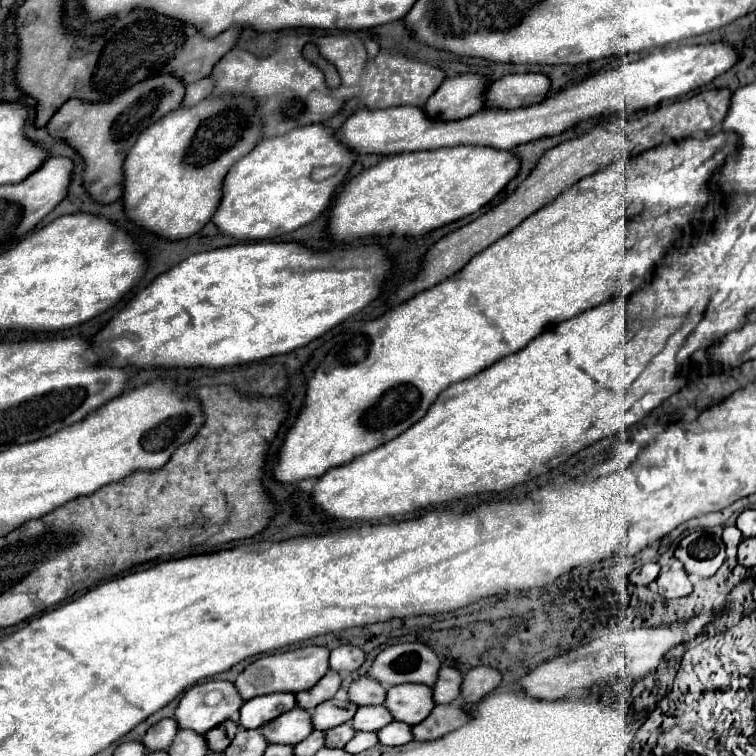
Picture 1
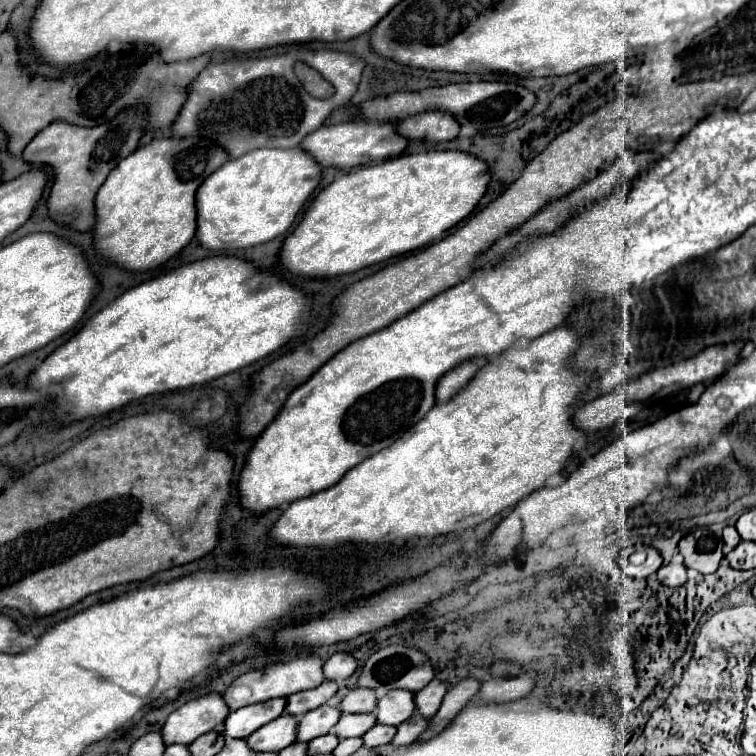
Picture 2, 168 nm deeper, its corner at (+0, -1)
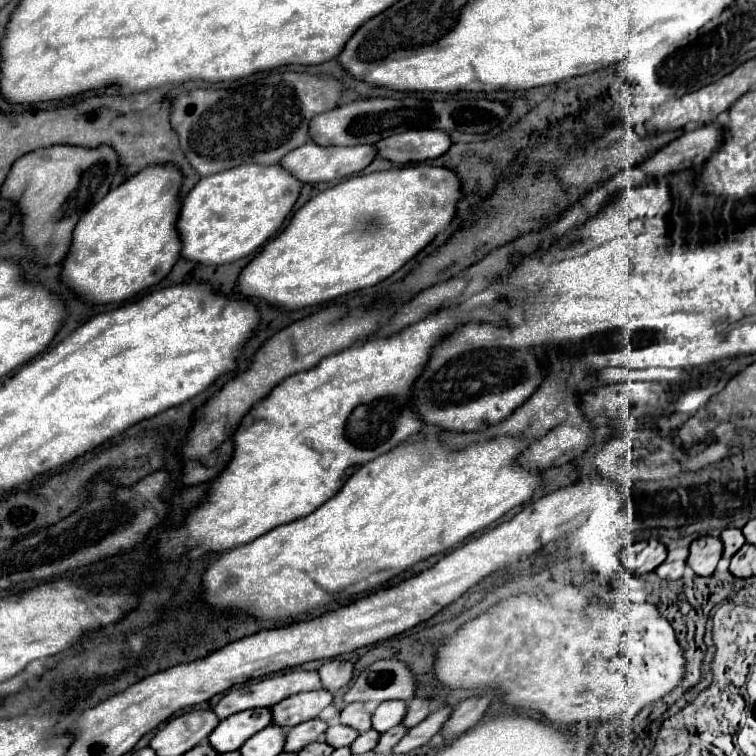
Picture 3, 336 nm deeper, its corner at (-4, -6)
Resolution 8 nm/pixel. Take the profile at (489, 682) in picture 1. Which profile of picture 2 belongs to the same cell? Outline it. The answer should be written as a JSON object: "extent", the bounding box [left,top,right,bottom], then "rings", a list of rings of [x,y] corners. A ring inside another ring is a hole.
{"extent":[420,677,480,741],"rings":[[[474,677],[462,679],[458,685],[450,687],[450,691],[446,693],[440,711],[432,717],[432,727],[420,737],[420,741],[426,741],[430,737],[434,737],[436,733],[440,733],[444,727],[448,727],[452,723],[452,719],[466,707],[466,703],[480,691],[480,681]]]}

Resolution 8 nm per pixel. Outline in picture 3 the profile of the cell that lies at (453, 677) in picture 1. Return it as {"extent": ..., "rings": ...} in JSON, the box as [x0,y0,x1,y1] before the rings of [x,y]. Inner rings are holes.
{"extent":[402,698,430,728],"rings":[[[414,698],[414,700],[408,702],[408,710],[406,710],[406,714],[404,714],[402,726],[412,728],[412,726],[416,726],[418,722],[422,722],[428,714],[430,714],[430,700]]]}

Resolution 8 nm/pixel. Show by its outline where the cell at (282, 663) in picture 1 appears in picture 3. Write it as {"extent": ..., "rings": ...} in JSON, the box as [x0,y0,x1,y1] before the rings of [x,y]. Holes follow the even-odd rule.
{"extent":[212,670,322,720],"rings":[[[306,670],[278,672],[274,676],[262,678],[260,682],[250,682],[240,688],[228,690],[212,710],[220,720],[224,720],[230,714],[242,710],[270,708],[292,694],[308,690],[322,690],[318,672],[306,672]]]}

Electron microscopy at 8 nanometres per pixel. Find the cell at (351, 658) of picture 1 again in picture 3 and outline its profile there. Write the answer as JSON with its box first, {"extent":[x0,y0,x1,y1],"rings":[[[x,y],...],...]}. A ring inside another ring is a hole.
{"extent":[318,660,352,692],"rings":[[[328,660],[318,668],[318,676],[322,680],[322,686],[330,692],[336,692],[338,688],[346,686],[352,680],[352,662],[340,662],[340,660]]]}

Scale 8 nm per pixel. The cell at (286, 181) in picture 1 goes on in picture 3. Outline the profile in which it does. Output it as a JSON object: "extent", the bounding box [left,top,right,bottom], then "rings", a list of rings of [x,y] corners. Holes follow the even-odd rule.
{"extent":[176,164,302,264],"rings":[[[280,164],[274,166],[238,166],[226,172],[218,172],[206,178],[200,178],[198,184],[186,194],[182,200],[182,208],[178,212],[176,230],[182,242],[180,256],[198,264],[230,264],[244,256],[254,254],[260,246],[264,246],[282,226],[284,218],[290,214],[294,202],[298,200],[302,182],[294,176],[286,174]]]}

